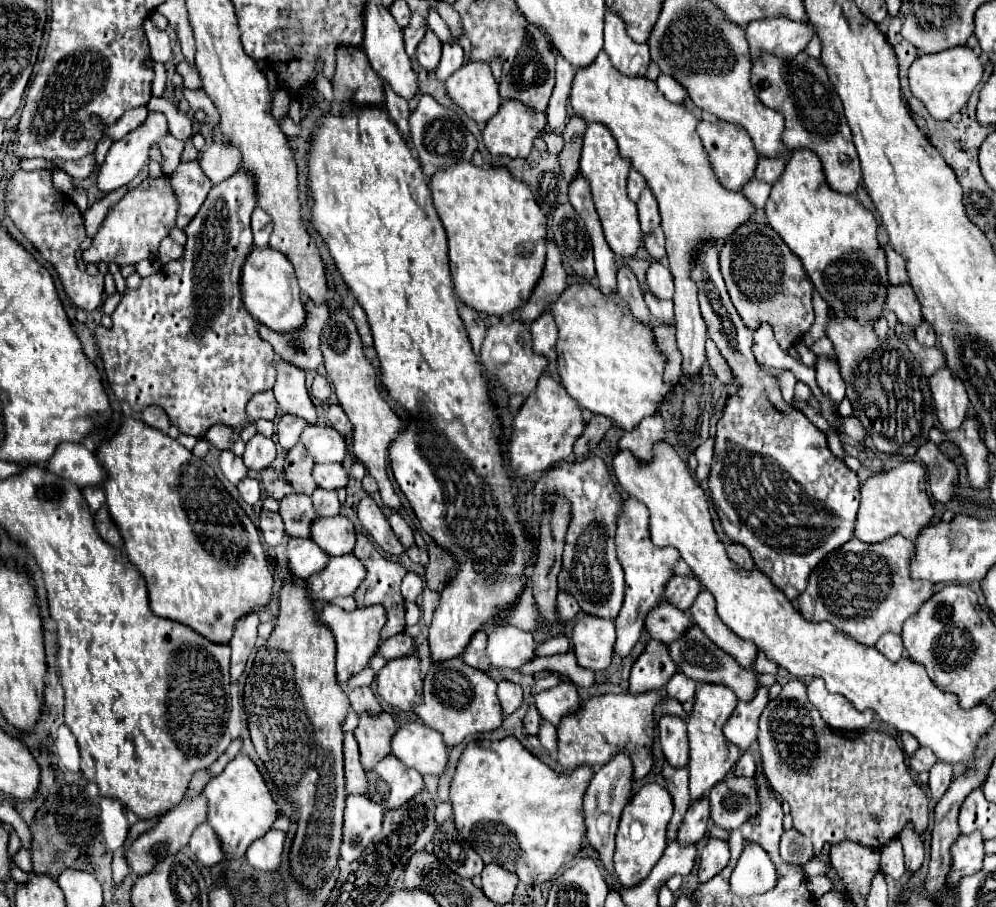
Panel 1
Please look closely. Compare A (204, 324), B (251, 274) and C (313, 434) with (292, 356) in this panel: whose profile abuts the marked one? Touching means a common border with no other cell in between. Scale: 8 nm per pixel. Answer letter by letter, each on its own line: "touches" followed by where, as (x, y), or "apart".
A: touches (266, 340)
B: touches (287, 330)
C: apart

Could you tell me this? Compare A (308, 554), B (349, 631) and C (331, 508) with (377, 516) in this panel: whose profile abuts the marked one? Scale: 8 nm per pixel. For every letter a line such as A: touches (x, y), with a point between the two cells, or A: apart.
A: apart
B: apart
C: apart

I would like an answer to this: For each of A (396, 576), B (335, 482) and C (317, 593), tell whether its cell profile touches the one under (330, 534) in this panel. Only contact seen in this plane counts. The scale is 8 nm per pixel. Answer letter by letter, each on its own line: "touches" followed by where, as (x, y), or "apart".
A: touches (355, 541)
B: apart
C: touches (340, 554)

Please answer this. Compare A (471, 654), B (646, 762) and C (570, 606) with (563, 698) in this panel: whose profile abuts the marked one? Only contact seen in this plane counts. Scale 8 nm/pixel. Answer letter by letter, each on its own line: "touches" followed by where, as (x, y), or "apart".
A: apart
B: touches (570, 715)
C: apart

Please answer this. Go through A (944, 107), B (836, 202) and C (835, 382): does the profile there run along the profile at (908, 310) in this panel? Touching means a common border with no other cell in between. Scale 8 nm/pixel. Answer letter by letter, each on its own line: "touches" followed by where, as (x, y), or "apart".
A: apart
B: touches (886, 297)
C: apart

